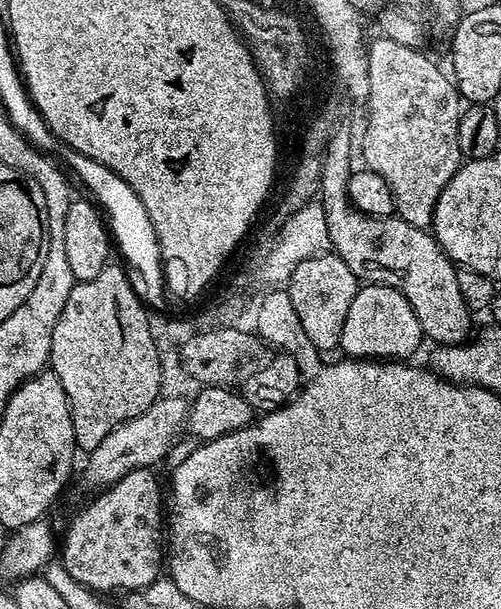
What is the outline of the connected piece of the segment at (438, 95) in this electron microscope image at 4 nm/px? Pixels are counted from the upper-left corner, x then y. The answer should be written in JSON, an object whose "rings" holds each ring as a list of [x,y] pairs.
{"rings":[[[378,36],[377,39],[368,43],[369,70],[370,70],[370,94],[367,99],[369,106],[369,123],[365,126],[365,162],[364,165],[370,170],[379,172],[379,176],[383,176],[383,180],[387,180],[387,184],[393,189],[393,200],[395,203],[396,217],[403,219],[407,224],[411,224],[420,230],[429,230],[433,225],[433,213],[435,206],[439,200],[439,196],[443,192],[443,188],[447,188],[447,184],[451,180],[451,176],[455,176],[455,172],[462,164],[461,149],[459,148],[459,120],[461,119],[461,111],[463,109],[463,99],[457,93],[456,85],[448,73],[445,74],[428,58],[425,54],[420,54],[420,49],[412,46],[404,46],[403,44],[395,44],[395,40]]]}

